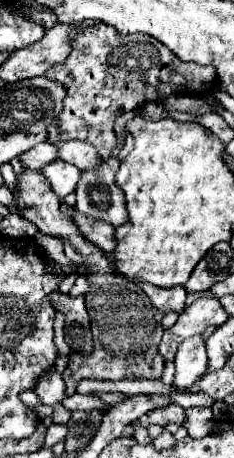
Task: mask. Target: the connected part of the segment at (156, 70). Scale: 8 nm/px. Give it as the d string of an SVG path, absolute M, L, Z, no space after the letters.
M99 23L84 31L70 31L72 53L68 55L66 63L54 65L46 73L46 77L60 81L68 91L62 115L48 129L48 141L86 141L92 143L104 159L108 159L116 147L116 133L112 133L116 117L154 101L156 91L160 91L164 97L172 95L178 87L184 87L188 93L192 87L192 93L200 93L212 89L216 79L216 69L180 61L154 37L142 33L124 37L116 30L116 35L106 35L106 28L106 24Z

